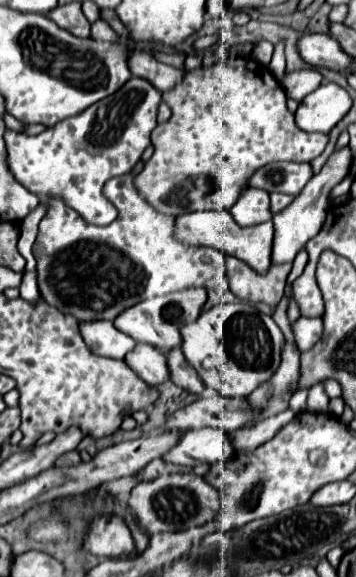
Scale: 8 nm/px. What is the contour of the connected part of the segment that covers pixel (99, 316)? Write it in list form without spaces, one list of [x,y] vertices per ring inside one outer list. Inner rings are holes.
[[[132,174],[116,176],[110,180],[107,195],[104,195],[118,210],[118,218],[108,226],[88,224],[76,210],[68,208],[62,200],[52,198],[48,214],[40,222],[40,232],[34,244],[34,256],[38,260],[38,288],[42,298],[64,314],[72,314],[80,322],[114,320],[126,308],[152,298],[188,288],[212,290],[226,276],[226,256],[214,248],[192,248],[174,240],[174,218],[164,216],[136,192]]]

